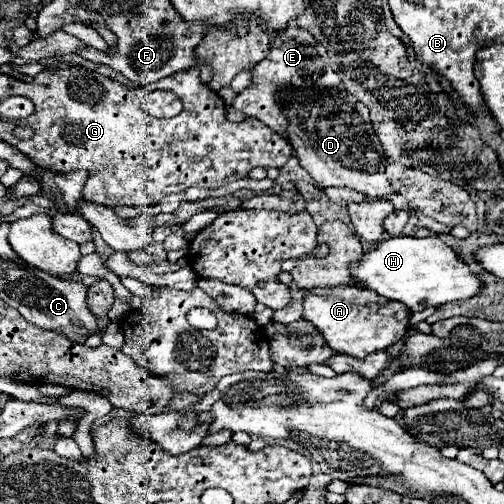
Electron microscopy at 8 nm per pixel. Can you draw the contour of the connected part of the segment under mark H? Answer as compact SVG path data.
M439 236L385 238L375 248L367 250L359 264L351 266L349 272L355 282L389 300L407 304L413 312L425 310L427 306L443 306L455 300L469 300L481 290L479 278L471 274L469 266L463 264Z

